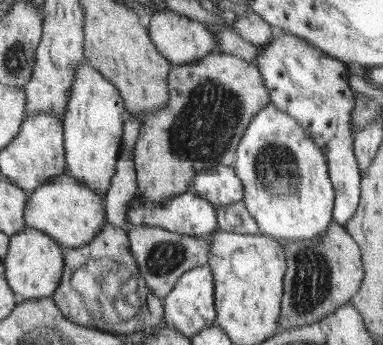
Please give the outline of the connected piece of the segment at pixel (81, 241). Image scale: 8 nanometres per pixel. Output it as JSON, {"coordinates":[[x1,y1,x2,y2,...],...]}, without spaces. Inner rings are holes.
{"coordinates":[[74,174,54,176,48,183,30,193,26,205,26,225,50,234,65,249,77,248,94,239,104,229,106,219,104,192,86,186]]}

